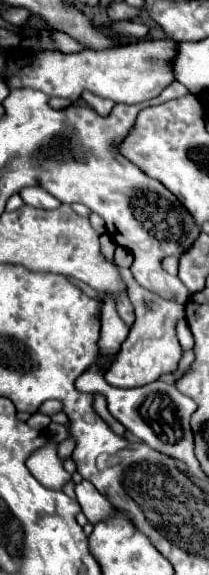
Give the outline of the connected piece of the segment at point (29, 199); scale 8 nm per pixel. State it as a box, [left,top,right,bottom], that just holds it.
[20,186,62,210]

